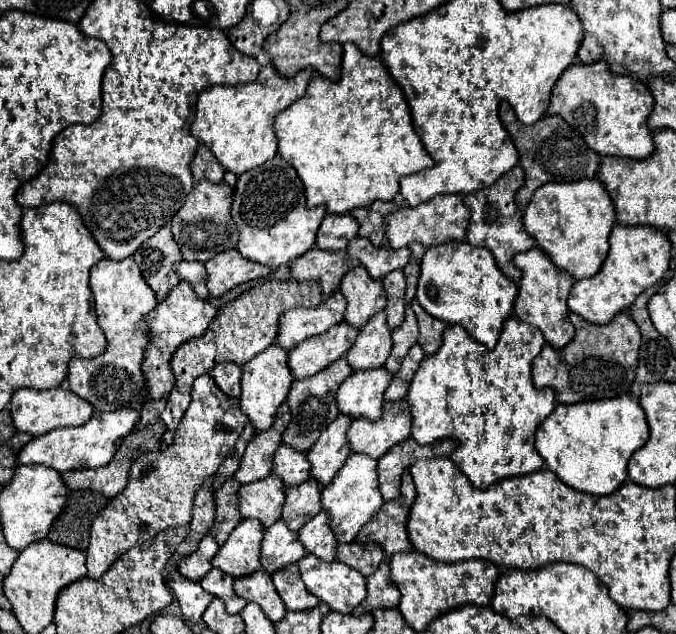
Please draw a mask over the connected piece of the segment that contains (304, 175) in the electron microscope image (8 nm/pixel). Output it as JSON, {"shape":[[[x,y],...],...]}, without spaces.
{"shape":[[[354,43],[344,45],[342,77],[330,81],[314,75],[306,93],[276,117],[274,129],[280,157],[298,171],[304,183],[308,207],[326,205],[330,213],[348,213],[356,207],[370,207],[378,199],[392,201],[400,189],[400,177],[434,165],[412,127],[412,115],[404,91],[392,77],[388,83],[388,69],[380,57],[362,55],[360,47]]]}

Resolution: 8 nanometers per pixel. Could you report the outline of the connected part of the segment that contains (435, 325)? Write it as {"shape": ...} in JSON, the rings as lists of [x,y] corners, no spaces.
{"shape":[[[416,299],[412,301],[412,309],[414,309],[416,319],[418,319],[418,325],[420,325],[420,339],[418,339],[418,343],[422,345],[422,349],[426,351],[426,355],[432,355],[442,345],[442,333],[448,327],[448,323],[444,323],[440,319],[434,319],[430,313],[426,313],[416,303]]]}

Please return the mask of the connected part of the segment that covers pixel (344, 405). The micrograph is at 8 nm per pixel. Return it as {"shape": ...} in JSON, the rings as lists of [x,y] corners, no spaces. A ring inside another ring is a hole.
{"shape":[[[386,367],[380,369],[366,369],[354,371],[338,389],[336,401],[338,409],[344,415],[354,419],[366,417],[370,421],[380,419],[382,405],[384,405],[384,391],[392,381],[392,373]]]}

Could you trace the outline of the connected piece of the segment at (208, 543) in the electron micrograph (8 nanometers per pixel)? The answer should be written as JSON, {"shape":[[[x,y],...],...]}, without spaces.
{"shape":[[[206,535],[198,549],[194,553],[190,553],[188,557],[184,557],[180,563],[178,563],[178,571],[186,577],[186,579],[192,579],[192,581],[200,581],[210,569],[212,569],[212,557],[216,555],[216,551],[220,549],[220,545],[216,543],[216,539],[212,535]]]}

